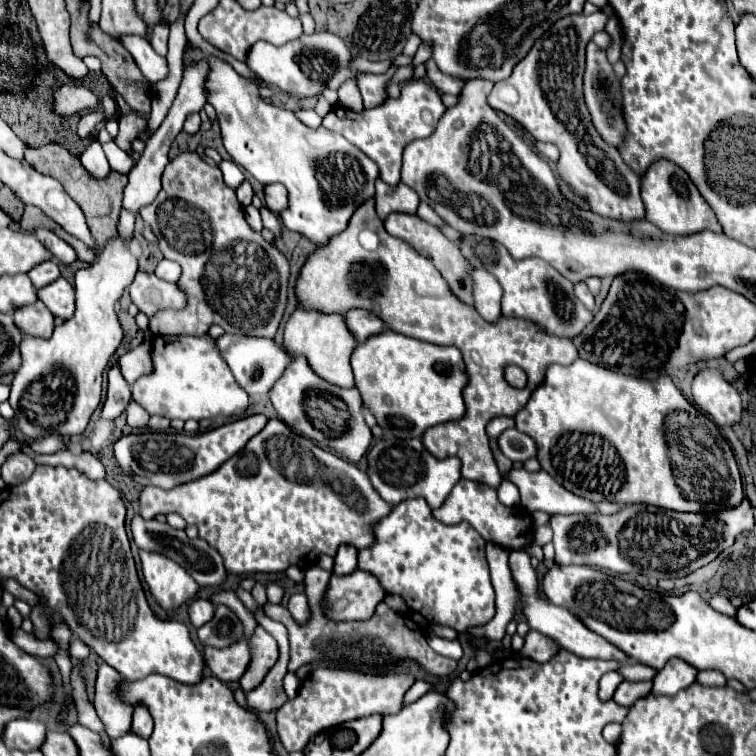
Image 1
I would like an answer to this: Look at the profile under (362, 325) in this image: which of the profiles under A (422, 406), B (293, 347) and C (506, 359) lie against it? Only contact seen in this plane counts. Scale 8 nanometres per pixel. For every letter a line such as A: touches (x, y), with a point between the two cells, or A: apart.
A: touches (370, 336)
B: touches (349, 330)
C: touches (366, 310)

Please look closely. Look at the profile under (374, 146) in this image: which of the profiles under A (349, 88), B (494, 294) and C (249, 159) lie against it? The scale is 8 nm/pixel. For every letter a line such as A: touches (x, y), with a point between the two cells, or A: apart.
A: touches (353, 110)
B: apart
C: touches (354, 146)

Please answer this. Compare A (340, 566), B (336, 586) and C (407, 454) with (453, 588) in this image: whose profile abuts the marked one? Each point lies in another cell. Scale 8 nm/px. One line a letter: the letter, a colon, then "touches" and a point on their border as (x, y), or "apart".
A: touches (357, 560)
B: touches (375, 577)
C: touches (413, 498)

